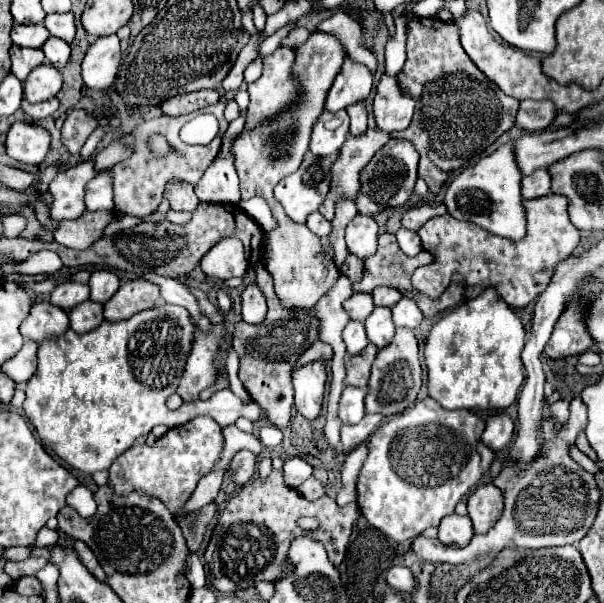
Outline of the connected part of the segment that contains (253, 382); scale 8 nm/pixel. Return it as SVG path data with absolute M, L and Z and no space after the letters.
M294 310L294 312L268 312L264 324L246 324L244 320L234 324L232 344L240 358L238 378L258 402L266 414L266 418L278 426L286 428L290 422L294 388L292 388L292 370L298 362L298 356L312 342L318 340L318 320L310 316L310 310Z

